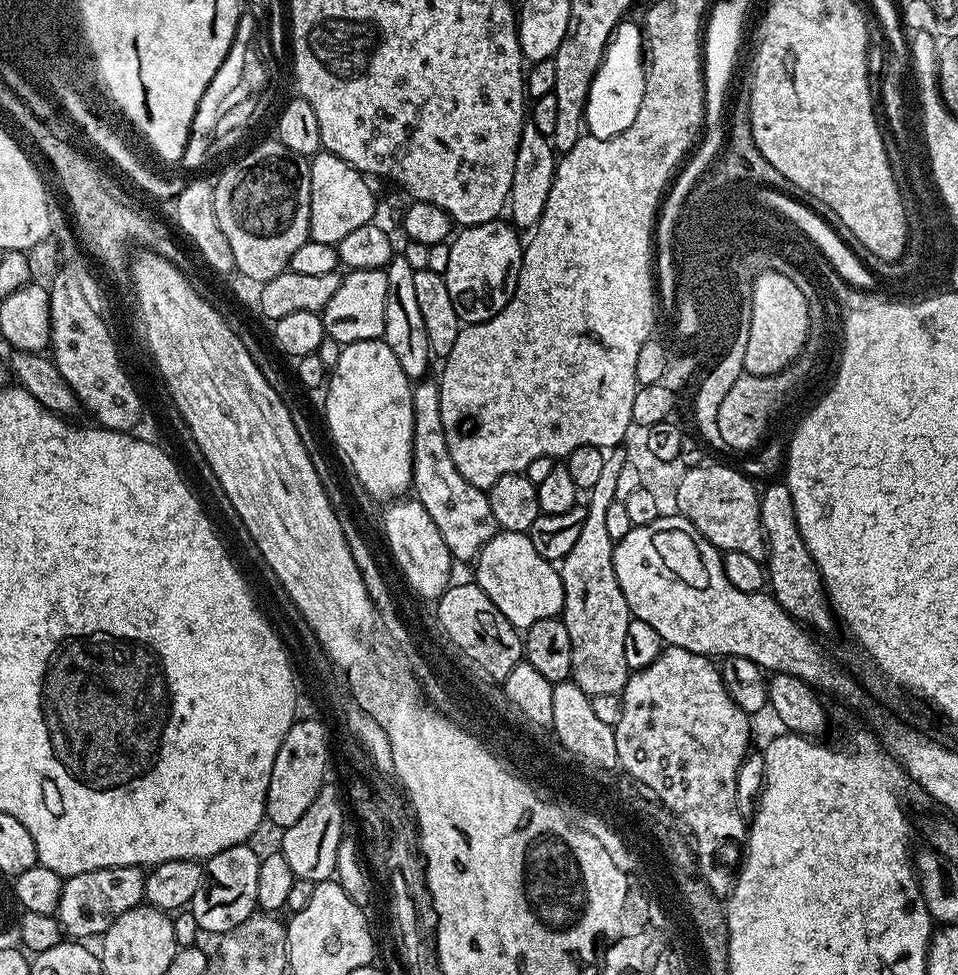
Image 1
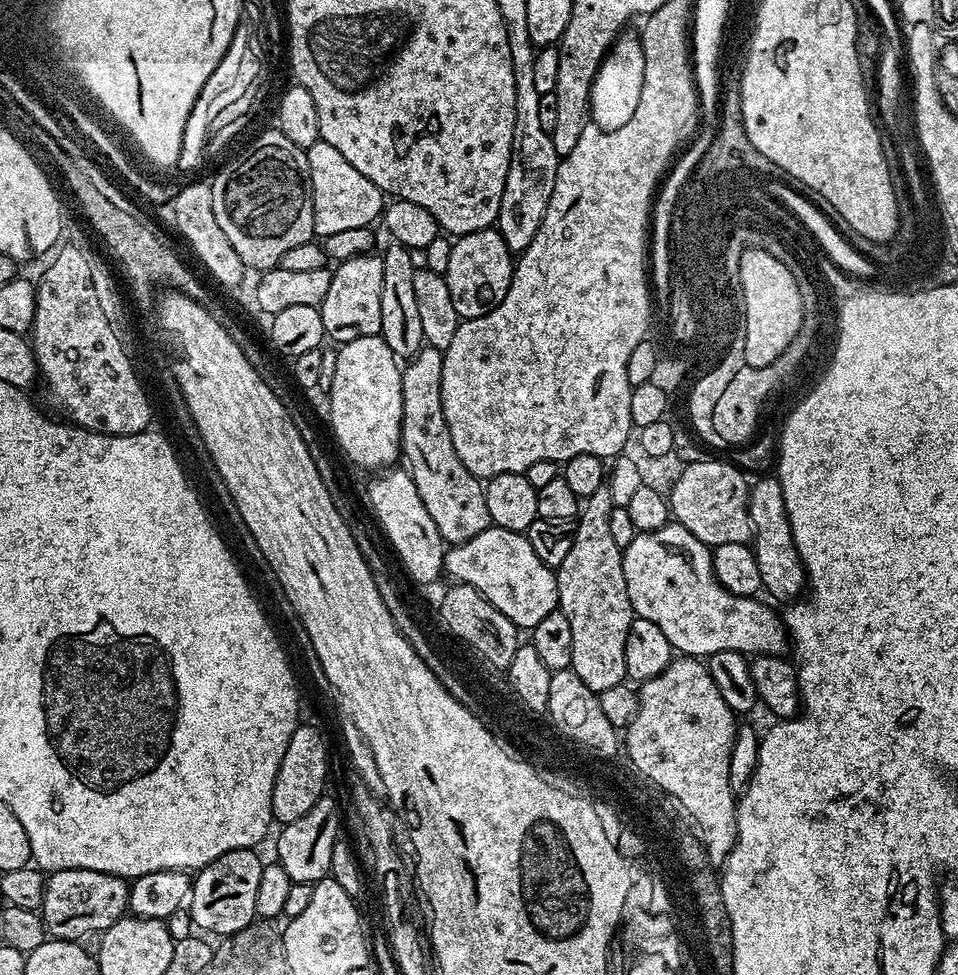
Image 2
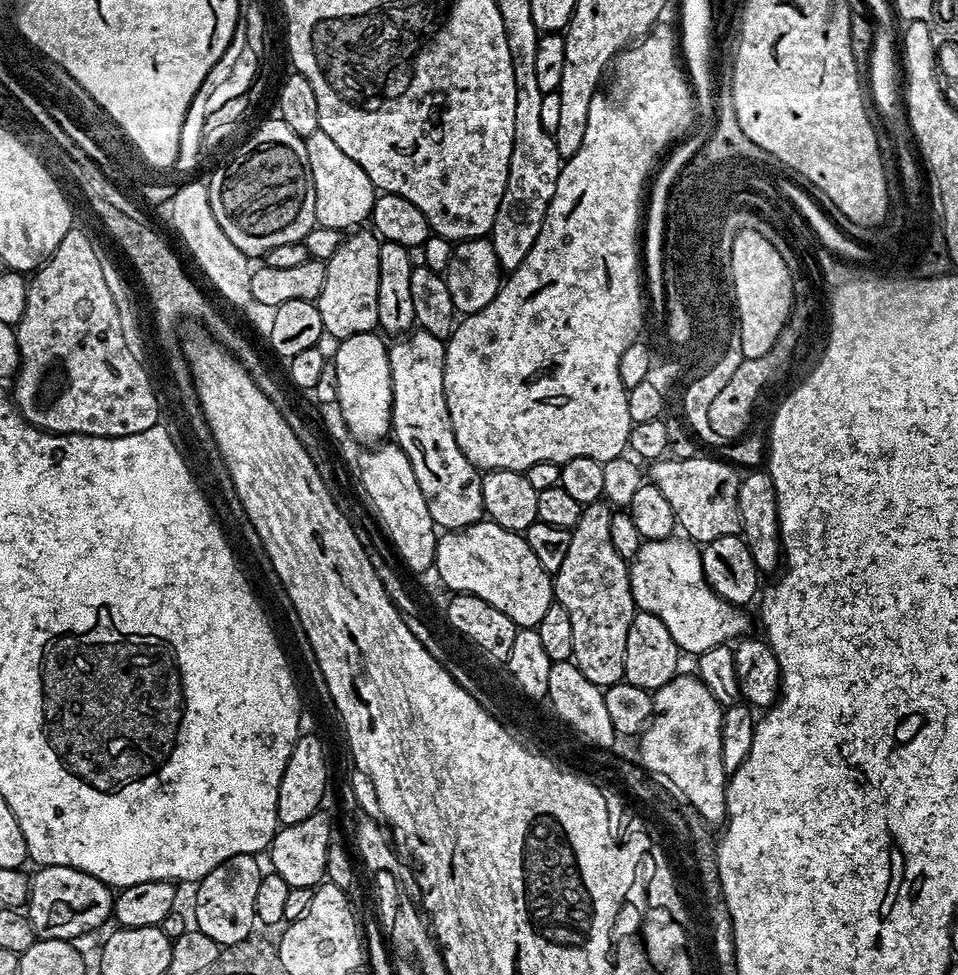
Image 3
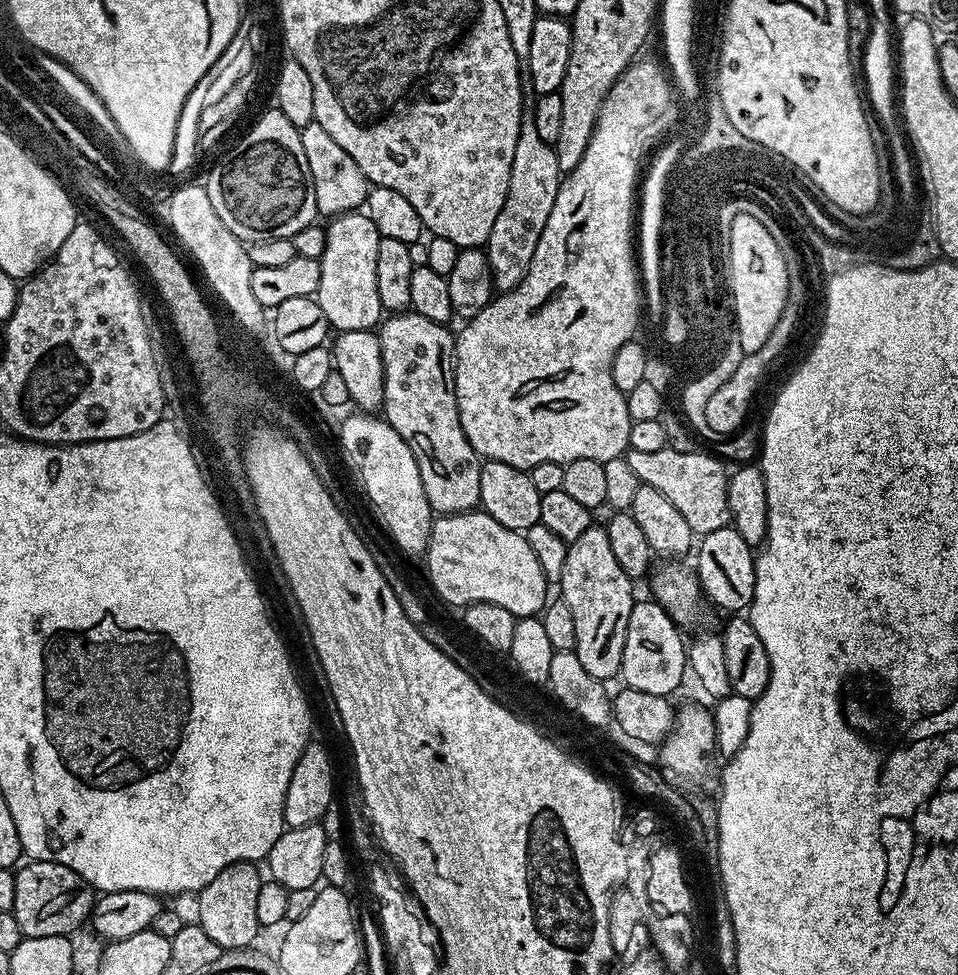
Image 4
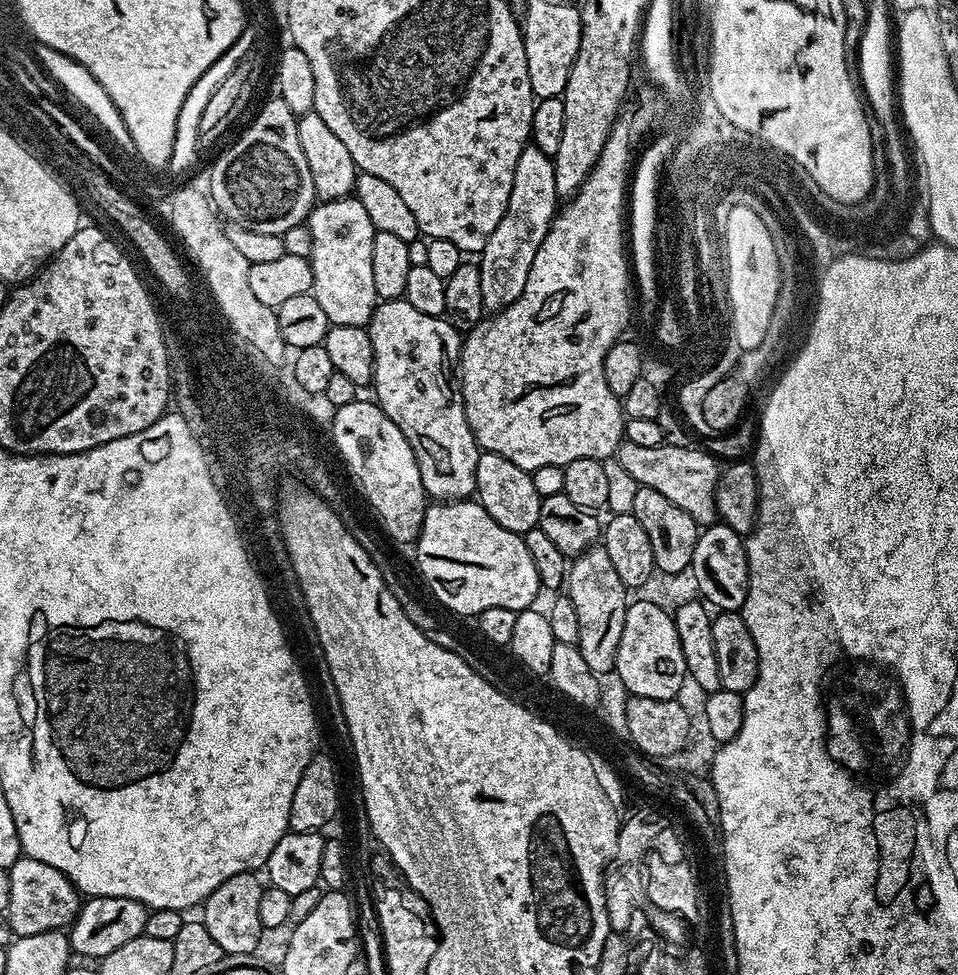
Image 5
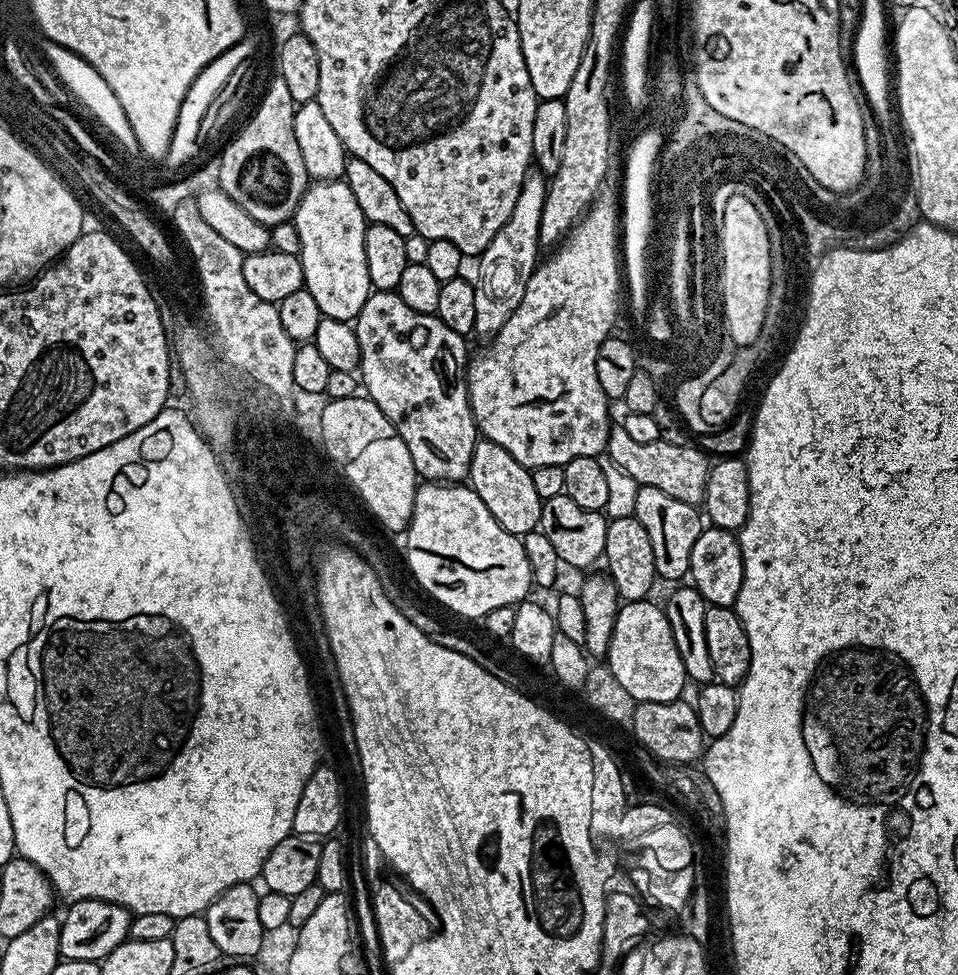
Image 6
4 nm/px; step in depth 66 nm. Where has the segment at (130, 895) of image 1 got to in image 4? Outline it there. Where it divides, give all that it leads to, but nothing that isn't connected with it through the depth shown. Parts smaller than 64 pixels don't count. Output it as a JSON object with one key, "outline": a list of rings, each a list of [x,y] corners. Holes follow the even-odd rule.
{"outline":[[[33,860],[23,863],[15,873],[14,906],[11,913],[23,937],[70,936],[89,921],[95,907],[95,893],[84,888],[81,877],[69,867],[56,862]]]}

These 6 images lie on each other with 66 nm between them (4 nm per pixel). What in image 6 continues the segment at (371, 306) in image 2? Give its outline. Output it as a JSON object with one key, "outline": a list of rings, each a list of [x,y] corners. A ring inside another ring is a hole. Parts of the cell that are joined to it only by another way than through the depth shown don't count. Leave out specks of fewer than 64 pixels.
{"outline":[[[343,179],[309,183],[296,207],[294,223],[300,239],[299,257],[304,271],[304,287],[314,294],[321,317],[355,321],[374,289],[370,282],[370,270],[366,270],[368,224],[350,186]]]}

